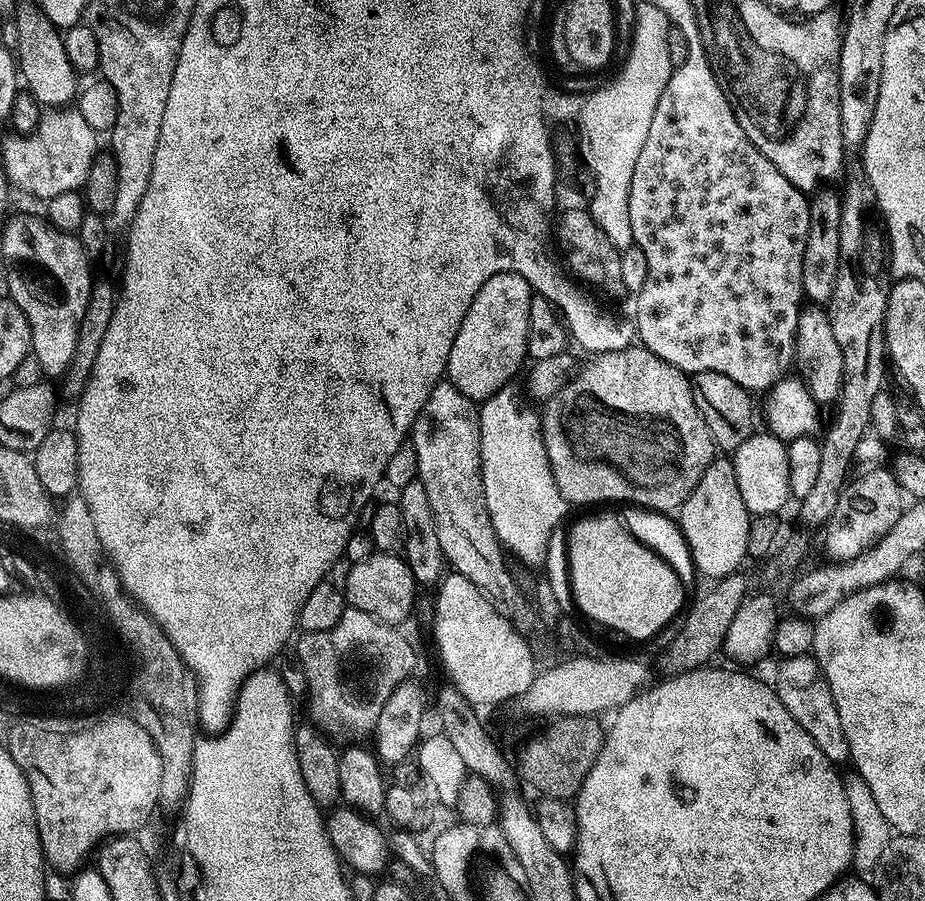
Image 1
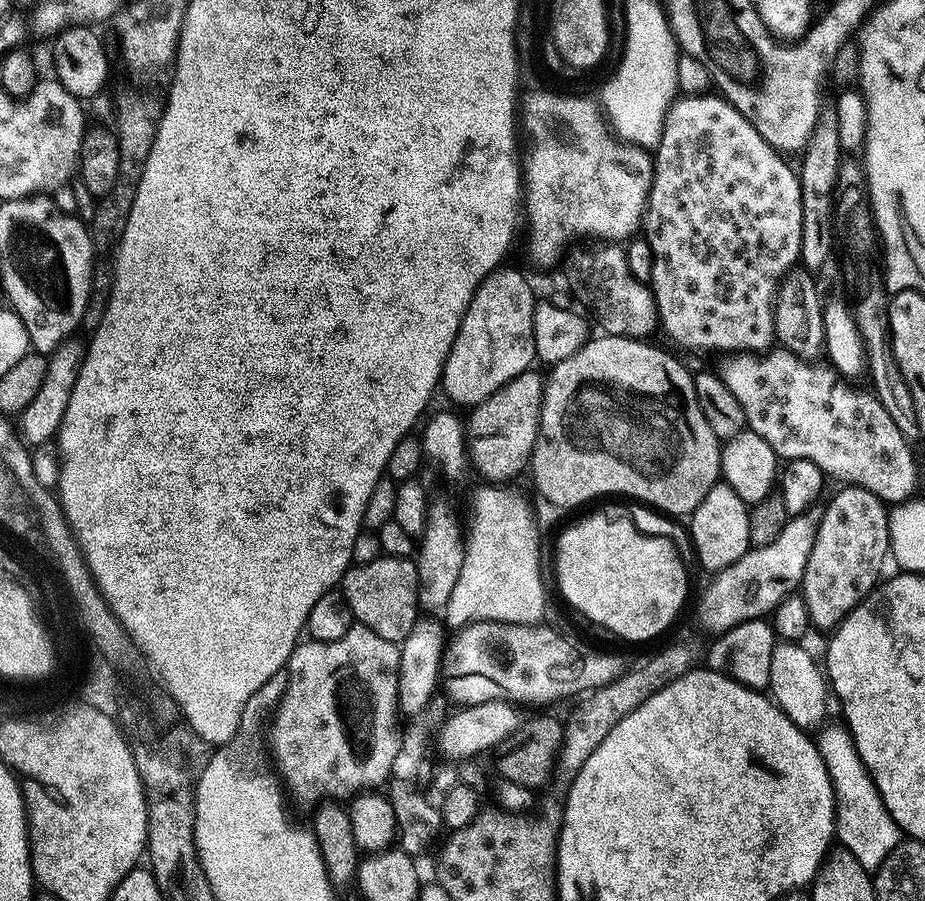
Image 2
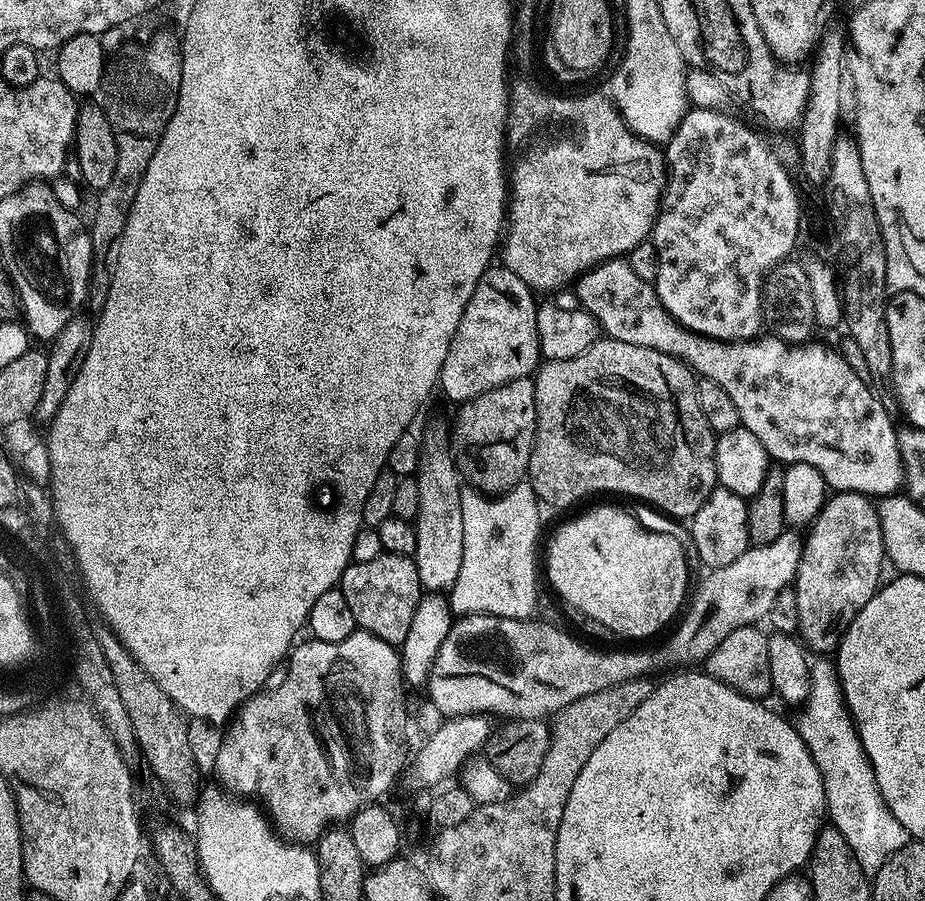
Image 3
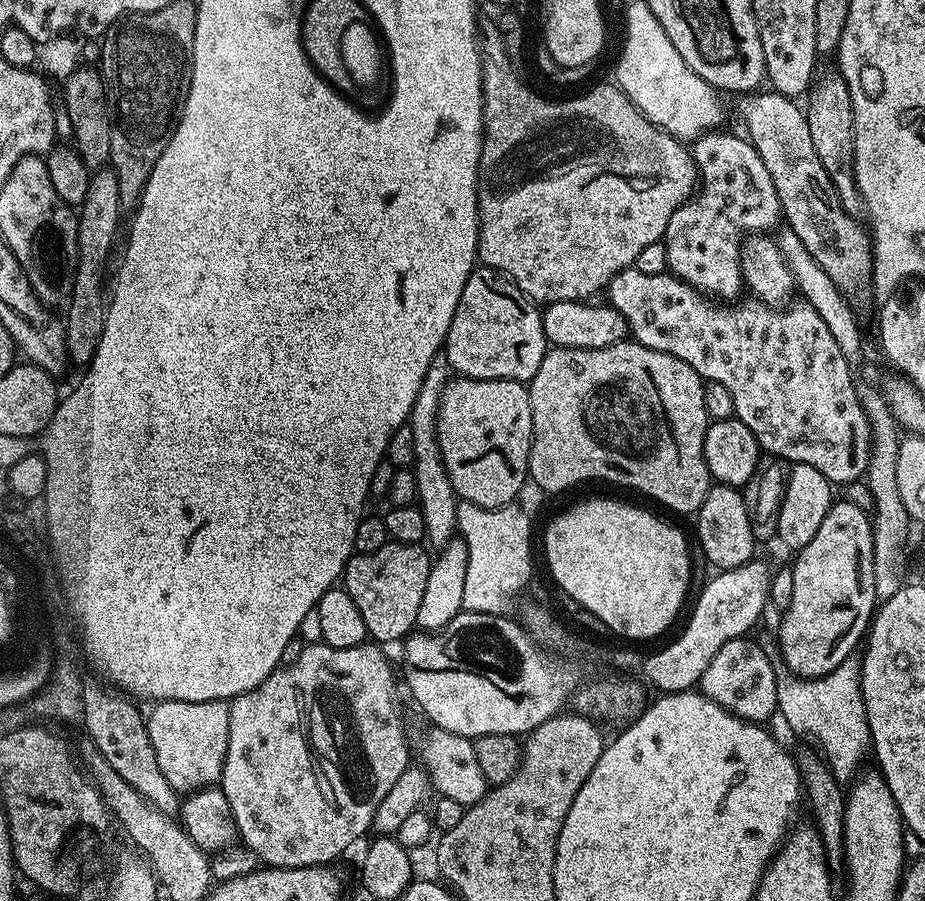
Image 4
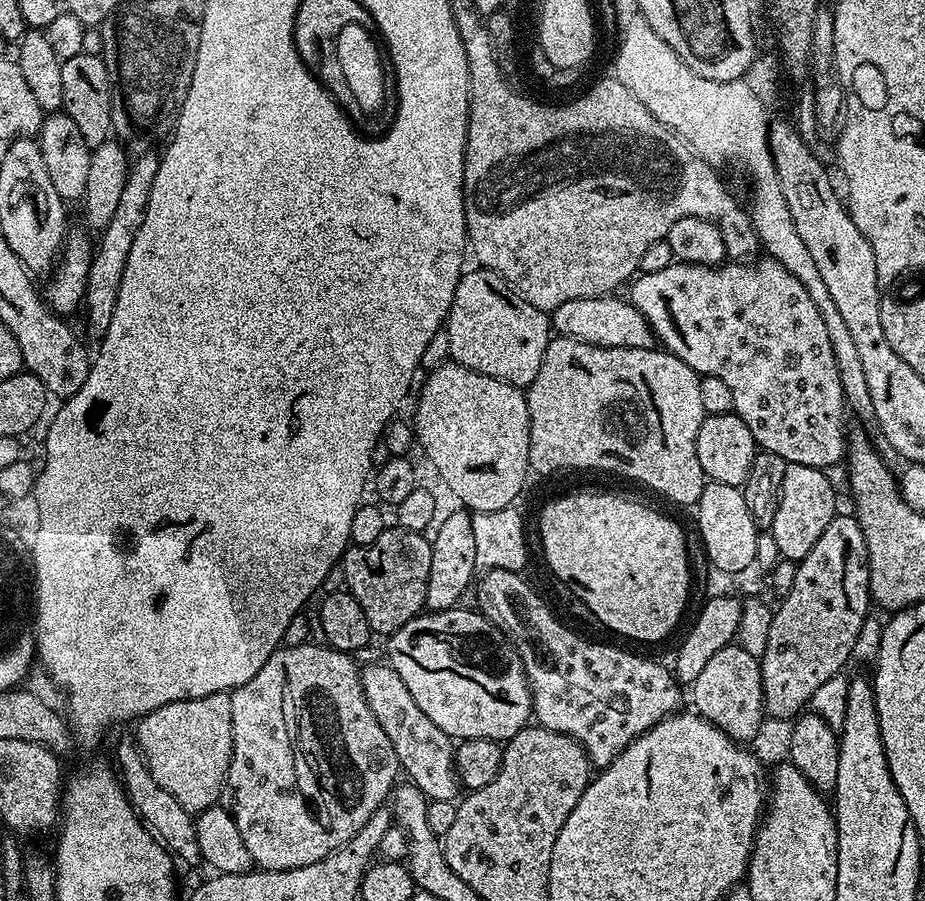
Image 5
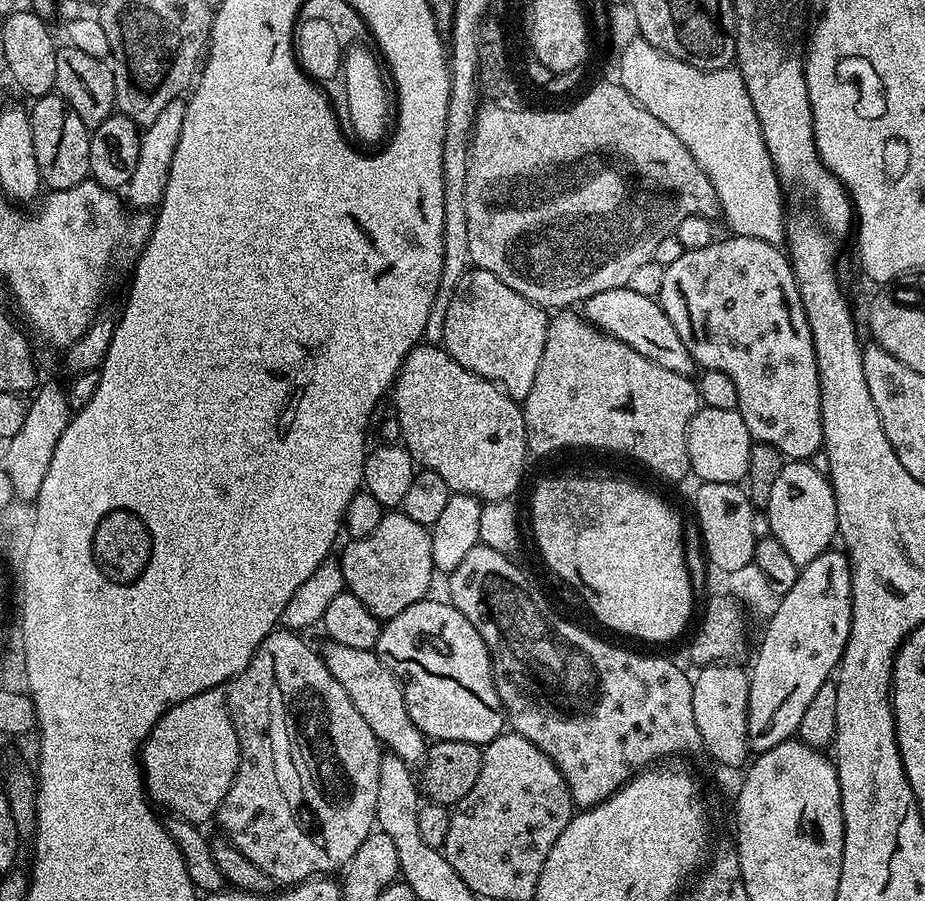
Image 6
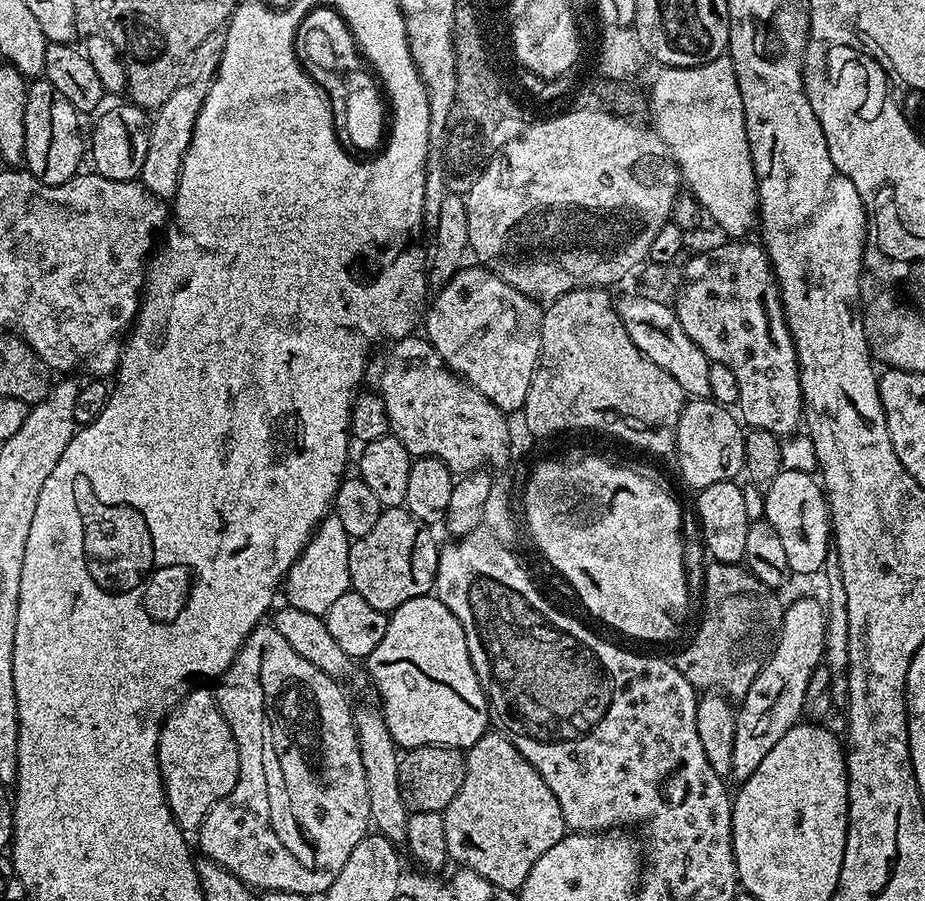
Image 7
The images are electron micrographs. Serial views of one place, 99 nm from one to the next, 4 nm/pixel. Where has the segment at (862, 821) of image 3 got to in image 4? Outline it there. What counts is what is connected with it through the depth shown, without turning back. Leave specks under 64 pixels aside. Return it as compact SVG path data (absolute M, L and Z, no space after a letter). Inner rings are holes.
M779 647L770 652L768 659L778 686L779 717L798 735L812 738L833 777L841 784L849 783L857 775L856 770L871 741L860 688L861 659L854 654L847 656L830 673L805 678L792 675Z

